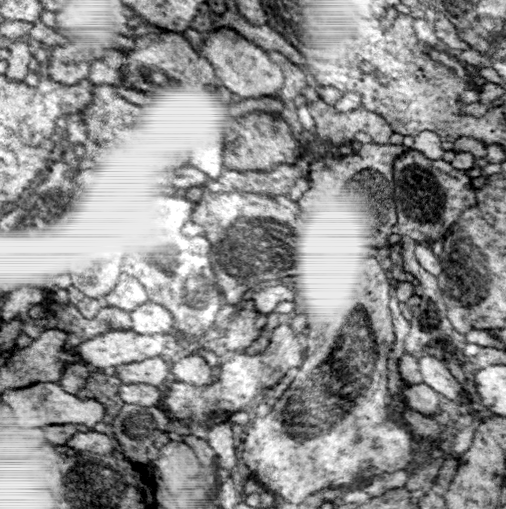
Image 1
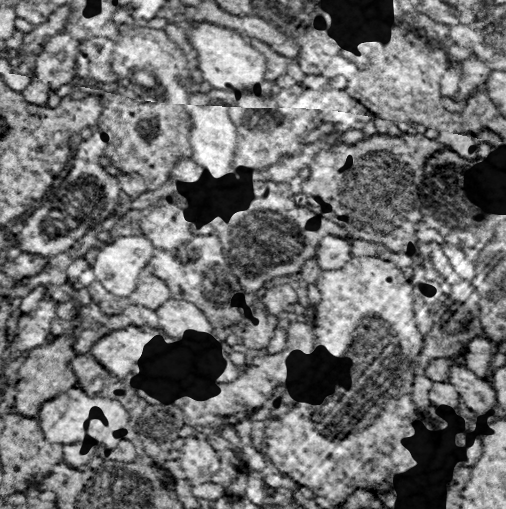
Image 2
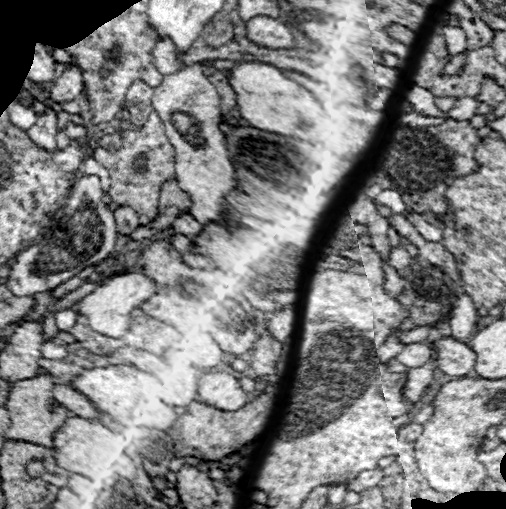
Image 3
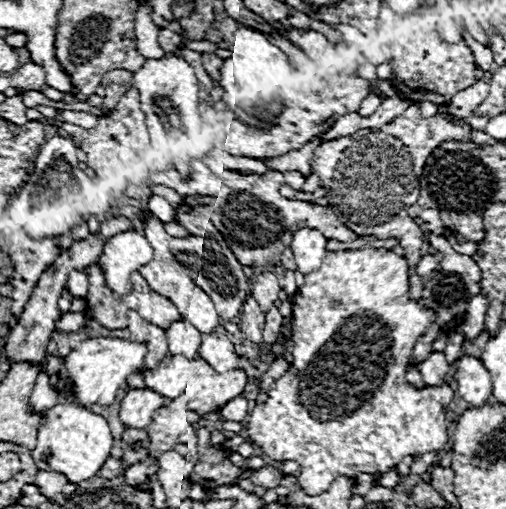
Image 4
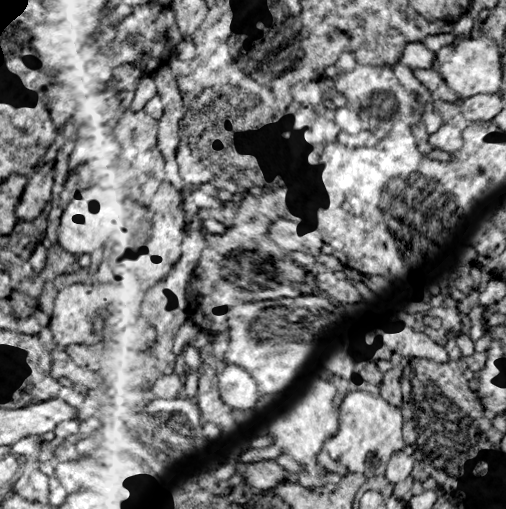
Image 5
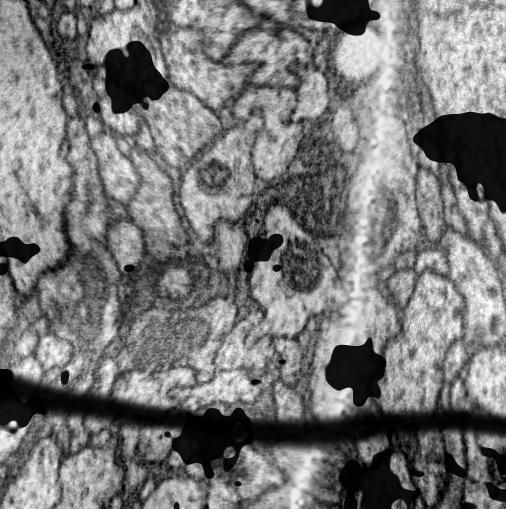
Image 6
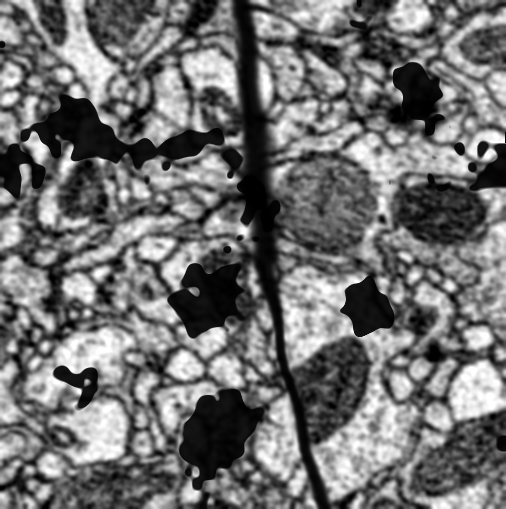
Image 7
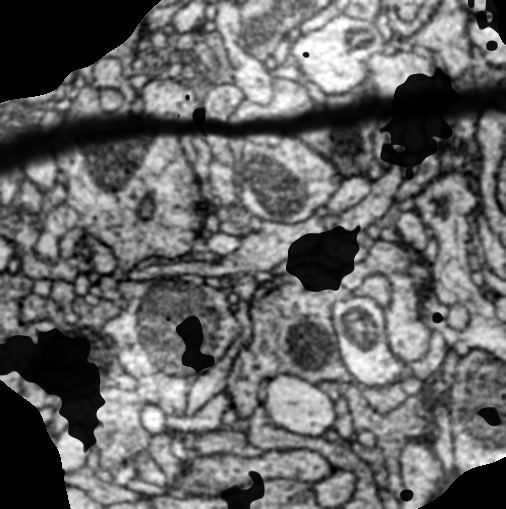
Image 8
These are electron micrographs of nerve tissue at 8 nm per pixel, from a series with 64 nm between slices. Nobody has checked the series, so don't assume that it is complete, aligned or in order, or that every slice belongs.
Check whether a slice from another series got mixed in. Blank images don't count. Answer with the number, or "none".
6

